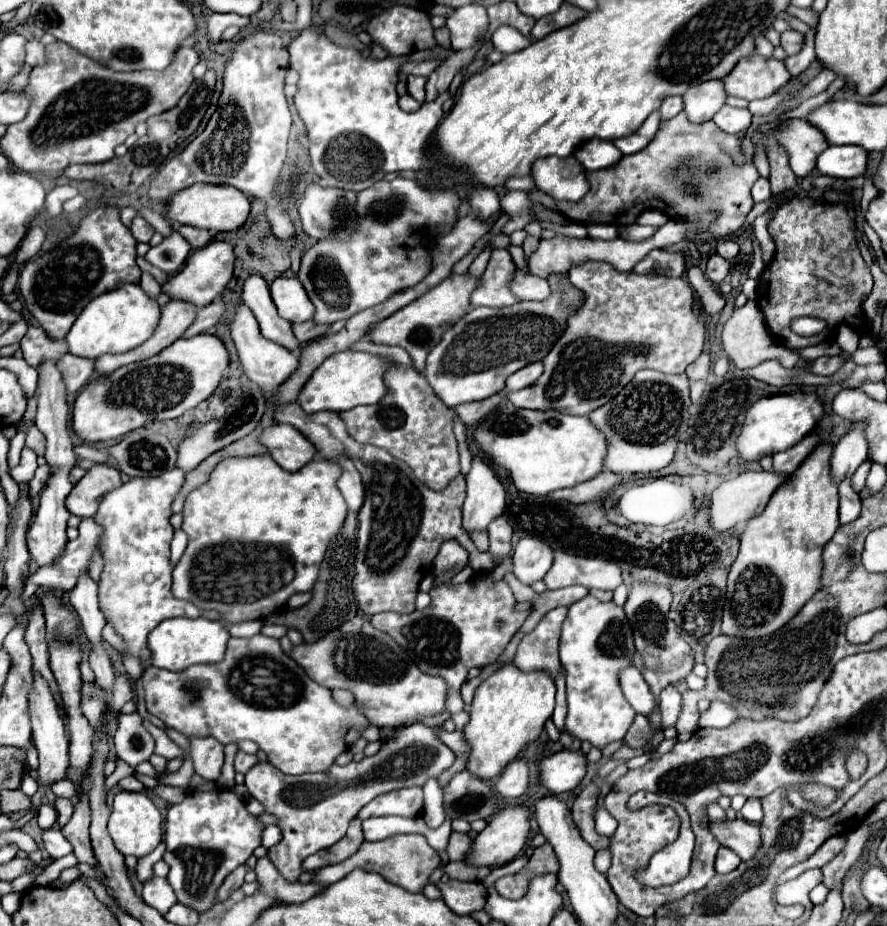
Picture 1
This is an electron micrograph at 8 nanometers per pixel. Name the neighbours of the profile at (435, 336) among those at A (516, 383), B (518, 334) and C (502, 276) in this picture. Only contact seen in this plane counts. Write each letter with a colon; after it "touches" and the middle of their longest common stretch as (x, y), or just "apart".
A: apart
B: touches (442, 337)
C: touches (474, 291)

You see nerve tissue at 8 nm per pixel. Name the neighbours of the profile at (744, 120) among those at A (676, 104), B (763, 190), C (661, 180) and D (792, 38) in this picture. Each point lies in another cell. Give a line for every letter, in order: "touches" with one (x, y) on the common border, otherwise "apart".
A: apart
B: apart
C: touches (722, 129)
D: apart

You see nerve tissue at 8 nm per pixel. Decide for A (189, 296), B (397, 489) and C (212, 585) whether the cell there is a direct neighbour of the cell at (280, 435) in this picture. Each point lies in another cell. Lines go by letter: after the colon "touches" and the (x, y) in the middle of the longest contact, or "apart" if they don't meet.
A: apart
B: touches (301, 433)
C: touches (284, 468)

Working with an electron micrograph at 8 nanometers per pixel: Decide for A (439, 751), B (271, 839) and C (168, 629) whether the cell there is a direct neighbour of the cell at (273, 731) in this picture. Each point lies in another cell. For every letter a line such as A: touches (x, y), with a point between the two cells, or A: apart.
A: touches (297, 774)
B: apart
C: touches (193, 664)

